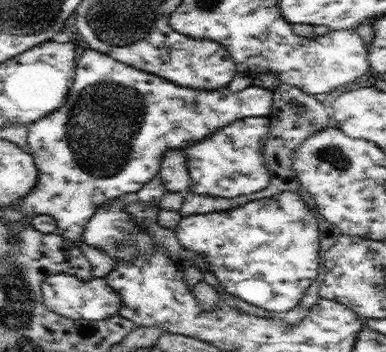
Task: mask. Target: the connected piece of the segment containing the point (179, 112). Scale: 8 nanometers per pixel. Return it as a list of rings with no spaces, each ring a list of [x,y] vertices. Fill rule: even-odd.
[[[86,49],[81,58],[77,61],[74,83],[70,86],[66,103],[60,106],[56,111],[53,111],[41,120],[33,122],[29,125],[28,130],[28,153],[33,157],[35,166],[37,167],[37,182],[33,190],[28,195],[21,197],[16,202],[16,208],[22,212],[33,212],[33,214],[47,214],[56,220],[58,226],[57,231],[63,238],[71,242],[79,243],[82,240],[83,231],[89,222],[89,219],[96,213],[96,210],[104,204],[105,201],[112,201],[114,198],[122,197],[128,192],[137,192],[141,190],[144,184],[147,184],[157,173],[160,172],[160,162],[165,153],[171,149],[185,150],[189,145],[194,145],[197,141],[202,141],[202,138],[208,137],[215,130],[222,129],[231,122],[248,118],[248,117],[267,117],[272,110],[272,91],[269,91],[260,86],[252,84],[249,88],[241,90],[241,92],[233,92],[228,86],[221,87],[215,90],[199,90],[190,89],[186,86],[177,86],[174,82],[166,81],[164,78],[156,74],[146,73],[144,70],[139,70],[134,66],[126,65],[124,62],[119,62],[118,59],[110,57],[107,54],[102,54],[97,50]]]

